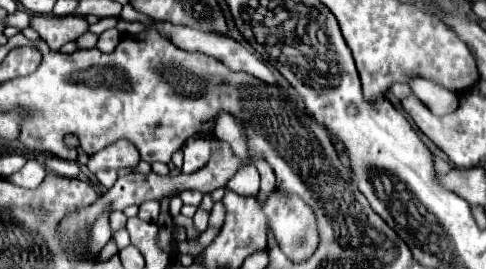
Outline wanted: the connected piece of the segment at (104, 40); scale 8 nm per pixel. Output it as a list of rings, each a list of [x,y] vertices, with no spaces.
[[[108,29],[104,33],[98,35],[98,43],[96,43],[96,49],[100,49],[102,53],[110,53],[116,49],[118,41],[120,41],[120,31],[118,29]]]

